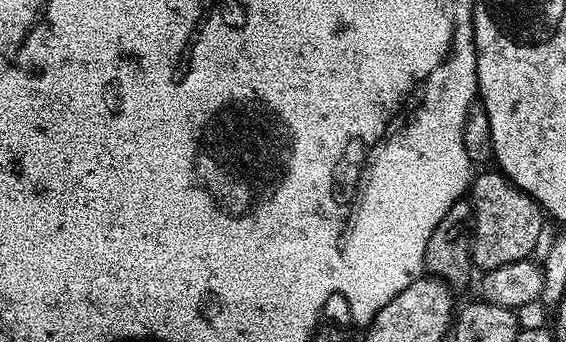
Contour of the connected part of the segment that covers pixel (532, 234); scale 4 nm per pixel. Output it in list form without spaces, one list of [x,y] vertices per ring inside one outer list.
[[[492,170],[482,175],[480,172],[471,183],[473,262],[481,269],[511,265],[511,261],[530,258],[541,239],[541,230],[547,224],[540,205],[532,197],[520,191],[500,170]]]

